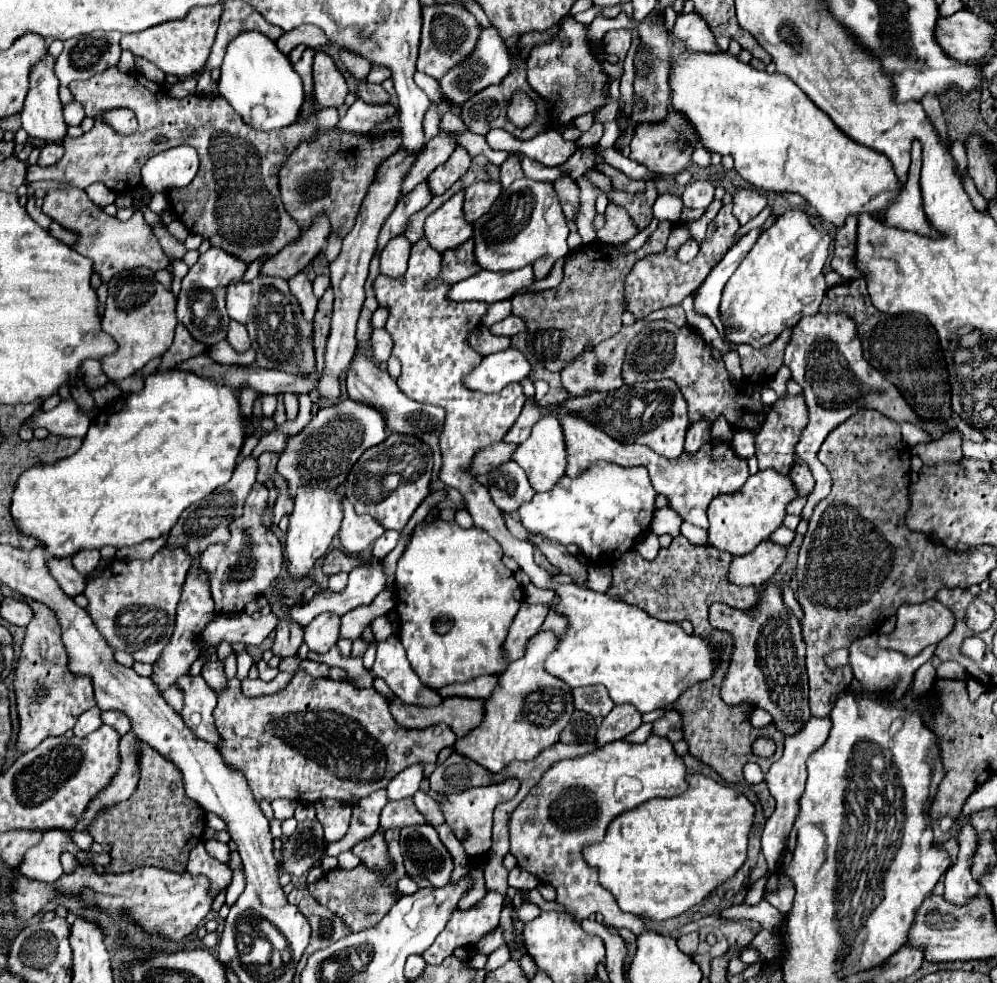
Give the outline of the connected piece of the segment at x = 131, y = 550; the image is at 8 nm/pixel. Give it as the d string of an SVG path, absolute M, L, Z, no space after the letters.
M168 533L134 547L124 547L118 551L118 559L152 559L160 549L166 547L166 539L168 539Z

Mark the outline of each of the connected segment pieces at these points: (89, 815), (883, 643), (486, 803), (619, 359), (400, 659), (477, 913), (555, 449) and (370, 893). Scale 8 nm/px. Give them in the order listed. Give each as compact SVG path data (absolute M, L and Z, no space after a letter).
M132 731L122 737L120 753L122 753L122 765L120 765L118 775L112 779L110 787L106 787L98 795L98 799L90 803L88 811L84 813L82 821L74 827L74 831L86 831L88 823L98 815L102 807L126 801L134 793L136 783L138 783L138 755L136 755L136 735Z
M930 599L928 603L918 603L918 605L902 605L896 613L898 623L896 629L889 634L878 635L878 645L886 649L894 649L906 656L914 657L928 645L938 645L946 635L950 635L954 627L954 615L948 611L942 603L936 599Z
M506 779L502 783L496 785L486 785L486 787L474 787L474 789L466 789L460 793L444 793L446 801L438 801L446 823L452 827L456 839L464 845L466 855L474 861L480 857L486 857L490 847L492 847L492 815L498 803L510 801L516 793L518 793L518 779Z
M636 321L634 325L622 327L614 337L602 341L600 345L596 345L590 351L584 351L582 355L578 355L578 359L574 359L574 363L568 363L560 375L562 375L562 385L570 395L590 395L594 391L616 391L618 387L622 387L622 363L624 363L624 355L626 355L626 345L630 343L630 339L646 325L648 321Z
M370 625L364 629L362 639L368 645L376 645L376 661L372 667L372 673L376 677L382 677L388 687L404 701L404 703L414 703L414 705L436 705L442 701L442 697L426 687L414 669L410 667L404 647L396 635L388 637L386 641L376 641L372 635Z
M488 891L488 895L468 911L454 909L450 923L446 923L444 931L438 939L422 953L428 965L440 965L448 955L454 953L458 947L474 947L482 935L490 933L498 927L500 913L504 907L504 895L498 891Z
M554 415L542 417L532 427L532 435L516 447L514 461L526 471L530 485L534 487L536 493L550 491L556 485L556 481L564 475L564 469L566 469L566 445L564 445L564 439L562 439L562 427L560 427L560 423Z
M358 865L350 871L336 867L324 873L316 883L308 885L308 891L320 905L334 911L352 931L362 931L364 927L372 927L374 923L378 923L402 897L402 893L390 895L390 887L386 887L386 883L378 883L378 873L370 871L370 867L366 865Z

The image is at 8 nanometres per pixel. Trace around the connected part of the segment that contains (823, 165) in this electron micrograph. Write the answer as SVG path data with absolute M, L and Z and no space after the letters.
M674 41L672 45L672 67L670 67L670 101L676 113L684 115L694 127L700 143L718 155L732 155L736 171L742 179L752 183L762 191L788 191L802 195L820 217L830 221L836 227L842 227L848 215L860 213L878 213L886 225L898 227L904 231L914 231L922 235L936 233L932 231L924 211L922 211L922 193L920 193L920 143L914 143L912 149L912 165L908 173L908 181L904 187L898 187L898 179L890 161L876 151L854 143L846 137L832 119L814 107L806 95L802 95L800 87L794 87L786 75L758 71L748 63L742 63L738 57L730 53L702 53L702 51L686 51L682 41Z

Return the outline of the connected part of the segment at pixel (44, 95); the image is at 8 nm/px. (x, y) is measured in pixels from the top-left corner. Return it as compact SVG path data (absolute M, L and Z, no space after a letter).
M48 53L38 65L34 65L32 73L30 73L30 93L26 97L24 103L24 111L22 111L22 127L26 129L26 133L30 137L36 139L44 139L46 143L58 143L66 137L68 133L68 125L62 119L62 103L58 99L58 79L54 75L54 57Z

